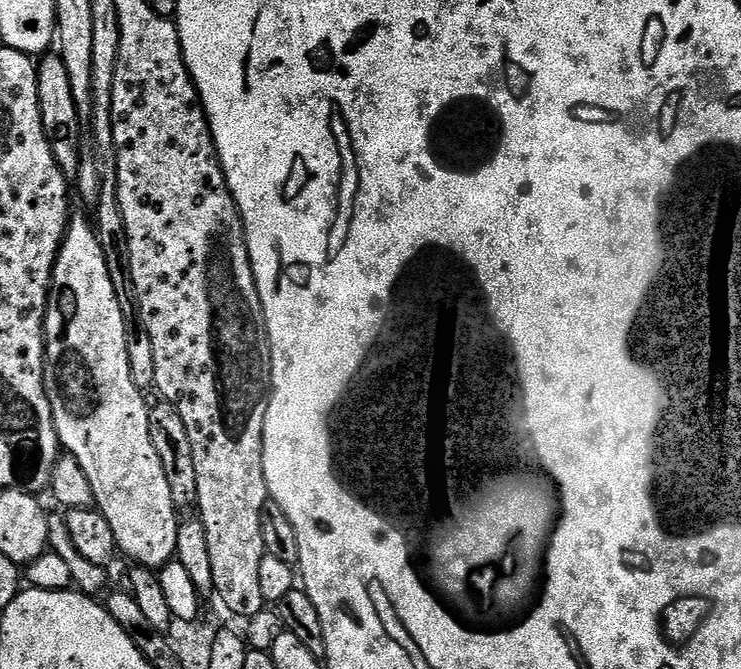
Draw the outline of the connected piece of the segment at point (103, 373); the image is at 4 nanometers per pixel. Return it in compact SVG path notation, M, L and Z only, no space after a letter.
M73 215L64 231L64 241L60 243L60 252L56 255L56 265L52 271L52 286L48 290L48 305L44 315L44 385L50 402L50 410L54 418L56 433L67 455L74 457L78 466L86 473L90 482L90 490L95 507L110 522L110 530L114 530L116 547L124 552L141 568L159 570L173 559L178 542L178 526L181 517L174 498L170 498L170 482L166 482L166 470L162 470L162 458L158 458L158 450L154 450L154 442L150 442L150 422L148 421L149 401L144 401L145 393L134 386L134 378L130 378L130 358L126 355L126 322L122 314L122 306L118 306L118 294L114 294L114 282L110 282L110 270L106 270L106 254L102 254L100 238L91 219Z

